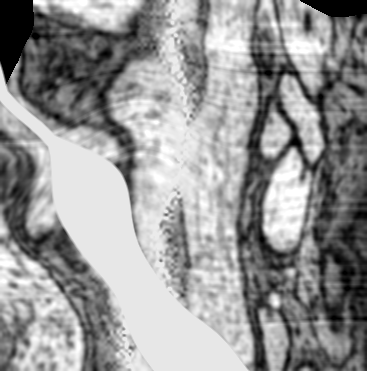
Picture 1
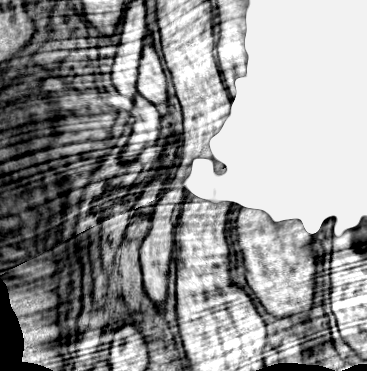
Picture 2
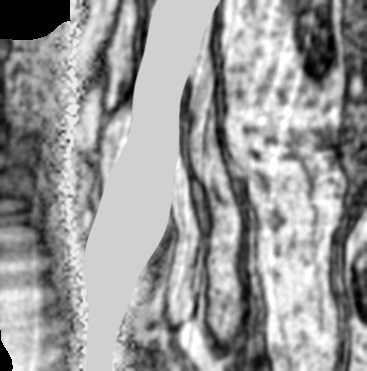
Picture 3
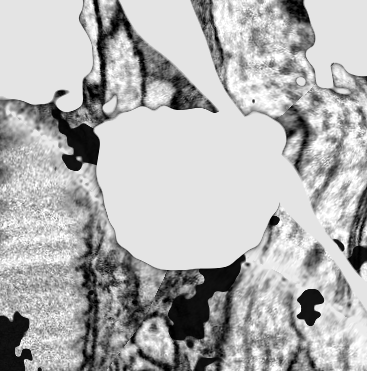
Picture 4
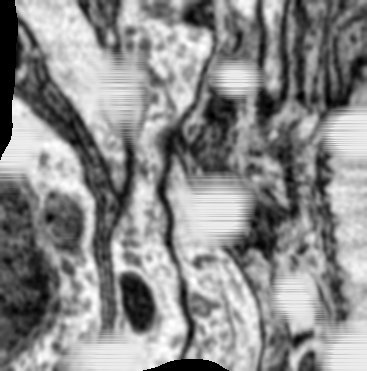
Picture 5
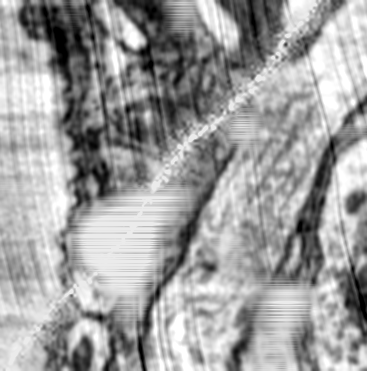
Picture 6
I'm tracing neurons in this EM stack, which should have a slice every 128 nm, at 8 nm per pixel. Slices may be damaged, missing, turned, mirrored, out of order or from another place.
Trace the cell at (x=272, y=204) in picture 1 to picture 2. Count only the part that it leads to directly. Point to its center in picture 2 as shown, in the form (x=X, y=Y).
(x=148, y=117)

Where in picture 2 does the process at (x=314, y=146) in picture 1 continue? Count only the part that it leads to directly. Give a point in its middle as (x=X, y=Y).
(x=133, y=23)

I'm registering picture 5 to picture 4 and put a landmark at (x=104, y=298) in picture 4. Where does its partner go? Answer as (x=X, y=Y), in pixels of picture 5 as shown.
(x=323, y=252)

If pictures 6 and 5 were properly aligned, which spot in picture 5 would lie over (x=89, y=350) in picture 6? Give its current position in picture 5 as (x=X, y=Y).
(x=302, y=351)

